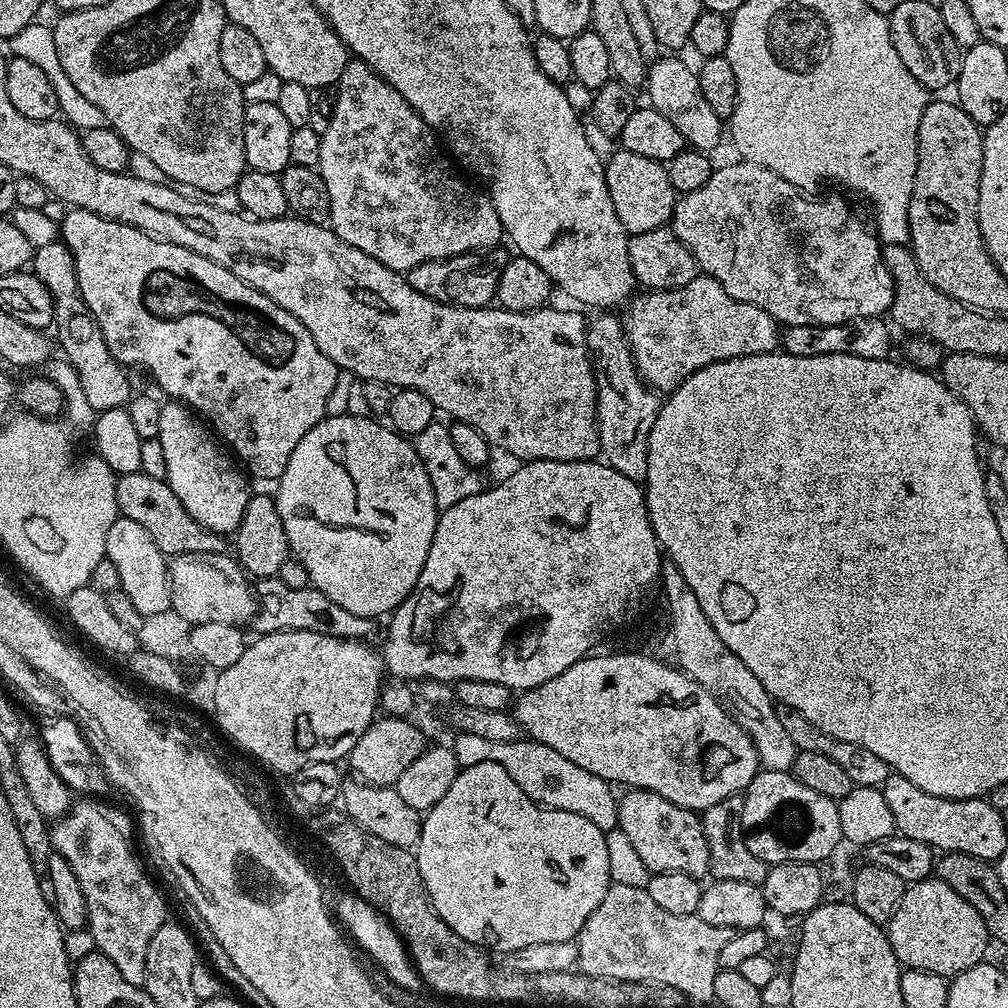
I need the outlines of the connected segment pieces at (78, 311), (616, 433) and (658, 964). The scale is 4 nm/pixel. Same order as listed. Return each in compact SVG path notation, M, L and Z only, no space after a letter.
M62 240L43 241L34 251L31 263L33 275L51 292L55 304L54 330L59 342L64 346L63 357L78 374L83 393L95 413L108 409L125 407L131 399L133 390L123 365L110 354L101 327L90 314L77 286L77 267L74 266L73 252Z
M596 310L586 320L588 350L594 357L596 373L596 425L600 439L600 456L618 474L637 482L648 478L648 447L654 418L658 418L661 397L645 384L636 369L632 347L624 334L619 315L608 310Z
M609 883L606 898L598 902L598 910L586 918L575 942L578 946L578 968L587 976L604 976L607 980L625 980L639 984L661 984L674 986L681 997L692 1000L712 1000L714 994L714 978L718 971L718 953L722 946L730 942L733 929L722 926L710 926L710 922L702 922L700 916L686 914L669 914L656 905L650 898L647 888L638 886L622 886Z

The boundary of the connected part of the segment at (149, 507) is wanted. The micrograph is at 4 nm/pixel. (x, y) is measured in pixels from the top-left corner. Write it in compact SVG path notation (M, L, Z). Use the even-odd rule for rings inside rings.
M142 471L120 476L116 481L116 510L119 515L134 518L134 522L139 522L150 534L150 538L154 538L158 550L162 550L165 557L225 551L225 537L194 522L194 518L186 514L182 502L178 502L178 494L170 490L167 480L150 478L150 474Z

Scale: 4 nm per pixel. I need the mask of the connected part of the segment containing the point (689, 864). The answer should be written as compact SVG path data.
M641 788L628 790L625 793L625 796L621 795L618 800L620 806L620 823L618 826L624 831L626 838L630 838L634 850L641 856L649 873L677 872L678 874L690 874L697 878L704 878L704 875L707 877L711 873L710 846L706 842L704 821L697 813L662 798L662 794L654 794Z

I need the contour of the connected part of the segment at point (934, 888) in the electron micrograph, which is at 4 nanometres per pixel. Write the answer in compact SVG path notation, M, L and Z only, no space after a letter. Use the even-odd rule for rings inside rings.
M929 878L909 884L898 902L898 910L889 918L886 931L896 959L904 968L917 968L945 978L956 976L962 970L981 963L988 952L990 937L982 914L970 906L946 882Z

